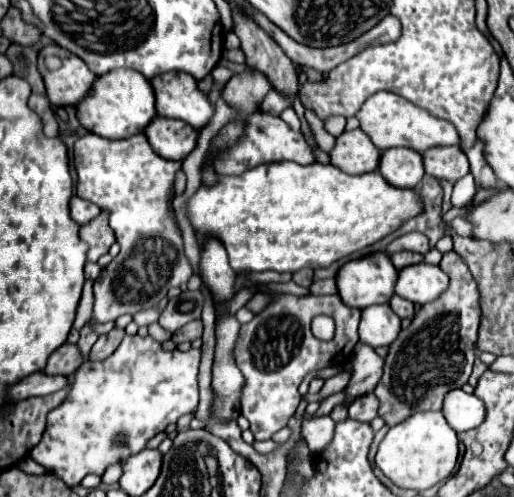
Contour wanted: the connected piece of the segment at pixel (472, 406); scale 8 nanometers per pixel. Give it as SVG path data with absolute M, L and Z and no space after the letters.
M454 390L444 398L444 418L448 420L448 424L458 432L468 432L472 428L478 428L484 418L486 418L486 406L484 402L474 396L474 394L466 394L464 390Z

